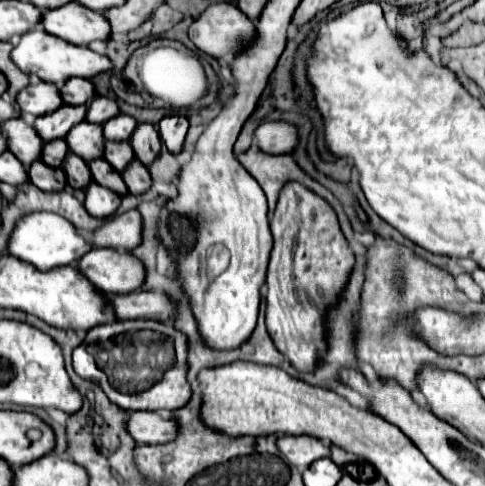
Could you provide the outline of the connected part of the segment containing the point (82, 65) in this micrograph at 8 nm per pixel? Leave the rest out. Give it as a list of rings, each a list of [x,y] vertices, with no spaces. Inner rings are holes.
[[[35,28],[29,34],[23,34],[19,44],[13,48],[11,58],[13,58],[13,62],[17,62],[17,66],[23,72],[41,78],[43,82],[59,84],[59,88],[61,88],[61,82],[65,82],[65,78],[75,78],[75,76],[93,78],[101,72],[113,70],[113,62],[105,54],[97,54],[97,52],[89,50],[87,46],[75,46],[71,42],[45,34],[45,30],[41,30],[41,28]]]

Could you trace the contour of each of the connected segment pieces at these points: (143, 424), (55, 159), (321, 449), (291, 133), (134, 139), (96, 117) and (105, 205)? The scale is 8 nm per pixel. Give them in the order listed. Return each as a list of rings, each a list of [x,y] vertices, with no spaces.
[[[131,412],[127,430],[139,444],[165,444],[177,438],[177,424],[157,412]]]
[[[51,140],[51,142],[45,142],[41,160],[43,160],[47,166],[59,168],[61,162],[65,162],[67,154],[69,154],[69,148],[67,148],[67,142],[65,142],[65,140]]]
[[[283,434],[277,444],[279,444],[279,450],[287,456],[287,460],[299,470],[305,470],[305,466],[313,464],[319,458],[331,456],[331,448],[319,438]]]
[[[285,120],[263,122],[257,128],[255,138],[257,138],[257,144],[263,152],[287,154],[287,152],[293,152],[295,146],[299,144],[299,128],[285,122]]]
[[[139,124],[131,136],[131,146],[135,150],[137,160],[149,166],[149,162],[153,162],[153,158],[157,158],[157,154],[161,152],[159,132],[151,124]]]
[[[97,96],[93,98],[93,102],[89,104],[89,112],[87,112],[87,122],[93,124],[105,124],[109,118],[115,118],[119,114],[119,106],[115,100],[105,98],[105,96]]]
[[[91,184],[87,188],[87,200],[85,200],[85,210],[89,210],[89,214],[93,214],[95,218],[109,218],[117,212],[121,204],[121,196],[115,194],[113,190],[99,186],[99,184]]]

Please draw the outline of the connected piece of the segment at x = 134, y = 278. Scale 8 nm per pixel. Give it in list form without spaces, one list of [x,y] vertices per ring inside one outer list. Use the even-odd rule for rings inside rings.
[[[93,248],[77,266],[97,290],[107,296],[131,294],[145,282],[145,266],[131,252],[113,248]]]

